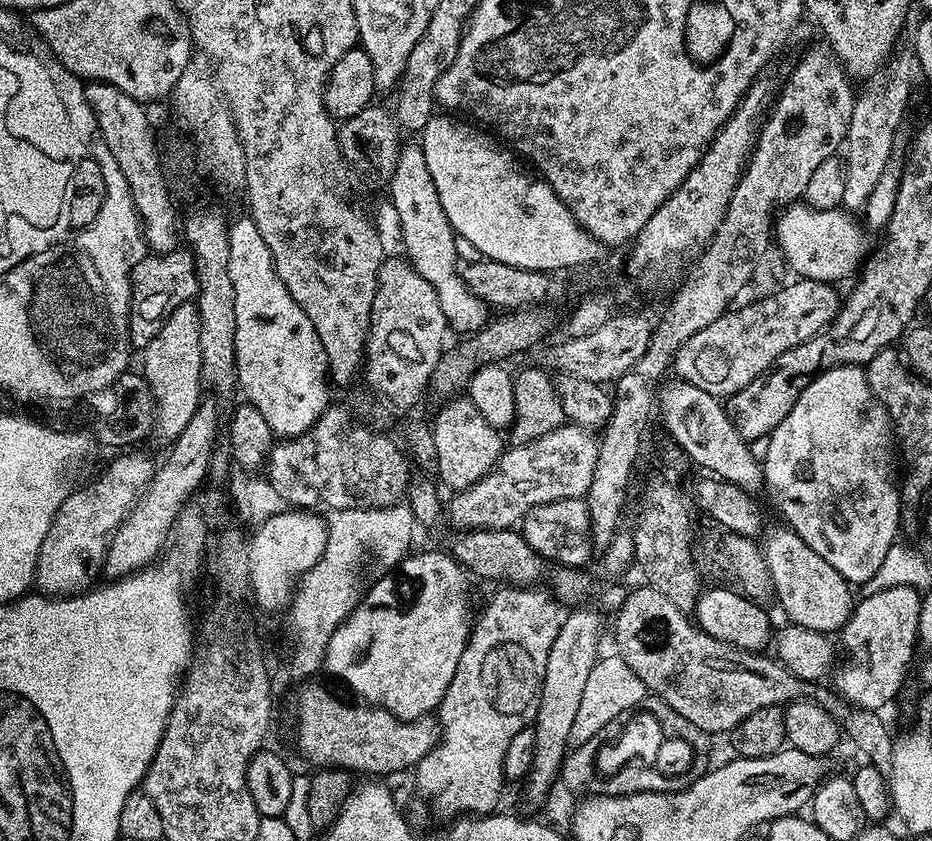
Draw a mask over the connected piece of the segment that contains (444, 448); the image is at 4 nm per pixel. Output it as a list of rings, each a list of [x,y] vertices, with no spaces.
[[[452,398],[447,402],[440,404],[441,408],[437,410],[436,417],[430,420],[432,434],[434,436],[435,449],[437,451],[434,457],[436,468],[440,471],[440,476],[444,479],[444,484],[451,490],[469,488],[474,482],[478,482],[483,476],[487,476],[488,471],[498,462],[501,452],[505,451],[506,440],[502,437],[501,429],[490,426],[482,414],[478,414],[478,406],[474,406],[471,400],[467,398]]]

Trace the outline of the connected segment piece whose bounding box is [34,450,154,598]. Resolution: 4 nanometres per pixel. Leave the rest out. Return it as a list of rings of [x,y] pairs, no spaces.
[[[133,450],[127,459],[105,467],[100,478],[85,488],[69,491],[62,506],[54,514],[54,522],[42,542],[40,557],[36,563],[34,588],[49,598],[63,598],[87,592],[93,587],[92,580],[104,570],[108,544],[120,523],[128,516],[128,510],[136,502],[150,482],[154,471],[140,450]]]

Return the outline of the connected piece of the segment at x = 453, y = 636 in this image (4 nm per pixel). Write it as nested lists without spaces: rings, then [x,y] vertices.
[[[447,551],[441,552],[416,552],[404,557],[395,565],[389,576],[384,576],[381,580],[376,580],[372,584],[372,589],[368,593],[359,597],[355,608],[349,612],[339,626],[334,630],[328,645],[324,647],[323,671],[329,672],[332,676],[337,676],[340,680],[345,680],[358,695],[361,701],[369,705],[384,708],[385,711],[397,717],[399,720],[416,720],[420,716],[426,716],[435,713],[440,707],[442,698],[446,694],[446,686],[450,686],[450,678],[454,678],[454,670],[458,670],[458,658],[462,658],[462,650],[468,644],[468,634],[470,631],[470,616],[468,620],[468,580],[469,573],[465,567],[459,563]]]

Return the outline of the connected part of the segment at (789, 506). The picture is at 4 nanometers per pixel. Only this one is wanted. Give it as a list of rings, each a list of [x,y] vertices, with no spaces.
[[[847,364],[841,368],[828,368],[815,376],[810,386],[806,386],[802,394],[798,394],[798,402],[794,402],[790,414],[786,414],[786,418],[782,418],[780,425],[774,429],[771,436],[767,437],[767,444],[768,449],[765,450],[764,456],[762,452],[764,479],[769,489],[772,487],[774,491],[780,492],[776,496],[776,504],[780,507],[781,514],[785,516],[781,517],[788,527],[795,528],[798,538],[802,538],[802,542],[806,542],[810,550],[822,554],[822,558],[826,558],[826,562],[830,562],[830,566],[834,566],[834,570],[838,570],[838,574],[842,574],[842,578],[846,578],[849,584],[864,585],[877,573],[892,544],[897,543],[899,536],[896,535],[900,532],[900,510],[902,510],[901,489],[896,480],[892,481],[892,450],[894,454],[892,422],[888,419],[888,412],[884,405],[870,390],[865,369],[854,364]]]

